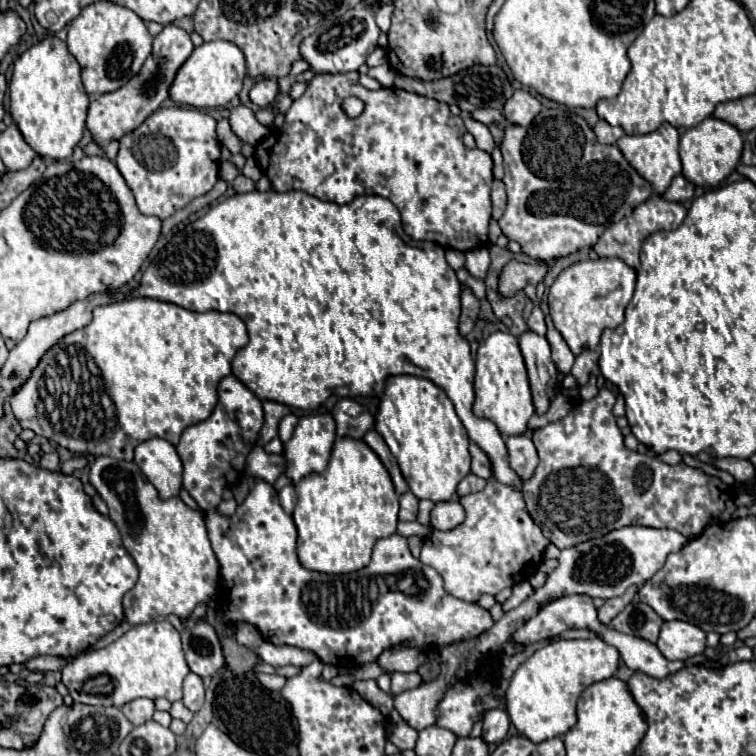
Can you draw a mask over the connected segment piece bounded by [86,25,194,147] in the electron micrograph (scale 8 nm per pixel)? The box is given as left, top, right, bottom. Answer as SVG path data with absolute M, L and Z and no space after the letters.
M164 25L164 29L154 37L154 49L148 55L142 69L136 73L136 77L132 77L120 89L112 93L104 93L90 103L86 129L92 133L94 143L106 147L112 139L120 141L126 133L134 131L150 113L154 113L162 105L162 101L168 99L168 91L174 83L174 77L192 51L194 51L194 43L188 31L176 25Z

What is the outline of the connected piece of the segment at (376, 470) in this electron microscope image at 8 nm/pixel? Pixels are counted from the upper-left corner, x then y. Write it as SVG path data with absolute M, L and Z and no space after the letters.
M340 437L334 443L328 467L322 473L310 473L296 485L298 503L292 513L298 527L298 559L306 569L320 573L352 573L370 563L372 547L378 539L396 533L398 523L398 495L392 479L378 459L378 455L362 441Z

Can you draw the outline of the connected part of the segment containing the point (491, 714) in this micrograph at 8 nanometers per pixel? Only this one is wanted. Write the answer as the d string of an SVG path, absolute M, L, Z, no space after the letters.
M492 709L484 715L484 721L482 721L482 739L486 743L500 743L504 741L506 733L508 733L508 725L510 725L510 719L506 715L506 711L502 709Z

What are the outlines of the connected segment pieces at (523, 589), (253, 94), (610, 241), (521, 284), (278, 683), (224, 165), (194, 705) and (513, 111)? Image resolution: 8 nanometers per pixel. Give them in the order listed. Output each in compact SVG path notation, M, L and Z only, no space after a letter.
M522 581L520 585L514 587L514 593L512 597L504 603L504 611L510 611L510 609L516 609L522 601L526 601L530 595L534 593L534 587L530 585L530 581Z
M262 79L250 89L250 101L258 107L270 107L278 95L278 83L272 79Z
M652 195L646 203L638 205L630 217L624 217L622 221L606 227L604 233L598 237L598 241L594 243L594 251L598 251L600 257L622 259L628 267L632 267L634 271L638 271L640 269L640 257L638 257L638 253L640 253L640 247L642 247L644 239L650 237L656 231L662 231L662 229L676 229L684 221L684 217L686 217L684 205L664 201L660 195Z
M510 261L500 275L500 291L510 297L516 291L524 289L528 283L538 285L540 281L544 281L548 271L550 271L550 263L544 261L536 261L536 263Z
M258 673L258 679L260 679L260 683L262 683L266 689L272 689L272 691L280 691L280 689L284 687L284 683L286 683L286 679L280 677L280 675L266 675L266 673Z
M222 161L222 163L220 163L220 179L224 179L226 183L232 183L238 173L240 173L240 171L238 171L230 161Z
M188 673L184 679L184 705L190 711L200 711L204 705L204 685L196 673Z
M520 89L520 91L514 91L514 95L506 101L504 117L516 125L530 125L536 113L540 113L540 109L542 109L540 101L528 91Z

